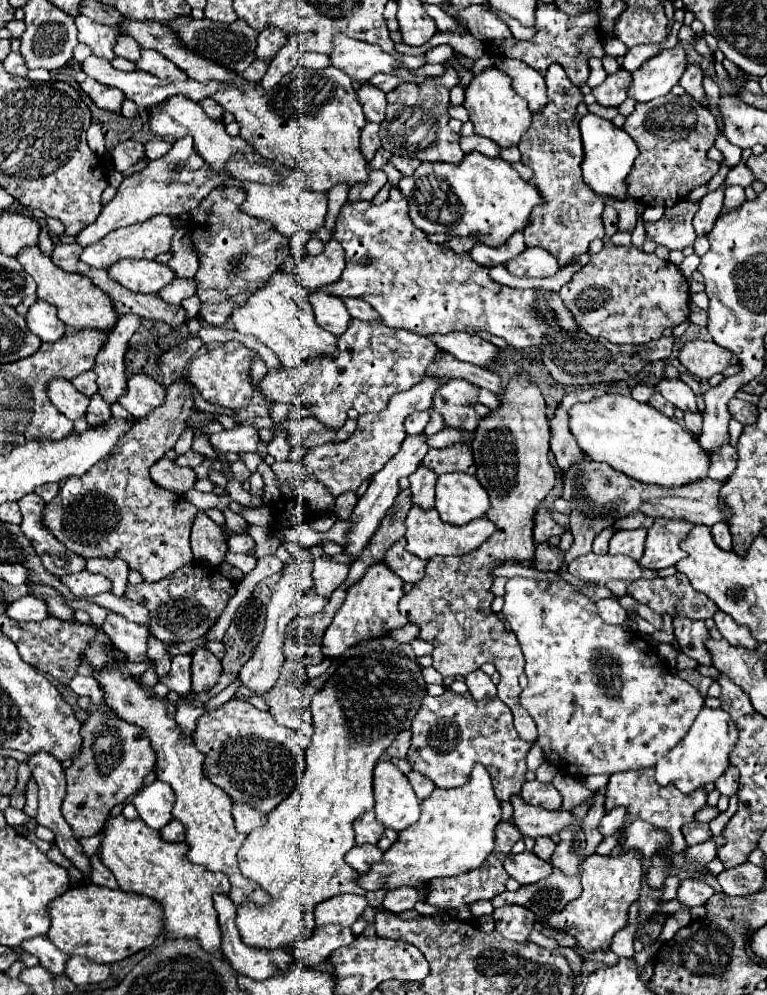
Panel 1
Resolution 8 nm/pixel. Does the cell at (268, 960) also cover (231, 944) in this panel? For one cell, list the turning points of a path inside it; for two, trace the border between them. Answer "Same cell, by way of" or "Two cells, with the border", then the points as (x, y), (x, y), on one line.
Same cell, by way of (249, 956)

